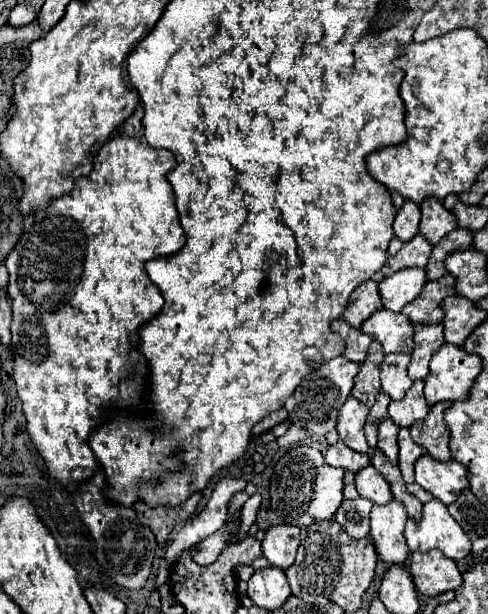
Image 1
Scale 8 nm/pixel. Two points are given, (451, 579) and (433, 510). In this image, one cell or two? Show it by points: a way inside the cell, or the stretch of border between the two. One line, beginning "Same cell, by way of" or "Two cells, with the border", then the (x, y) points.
Two cells, with the border (410, 553), (418, 551), (425, 553), (430, 552), (432, 549), (437, 549), (443, 552), (447, 558), (452, 558), (454, 561), (459, 562)

